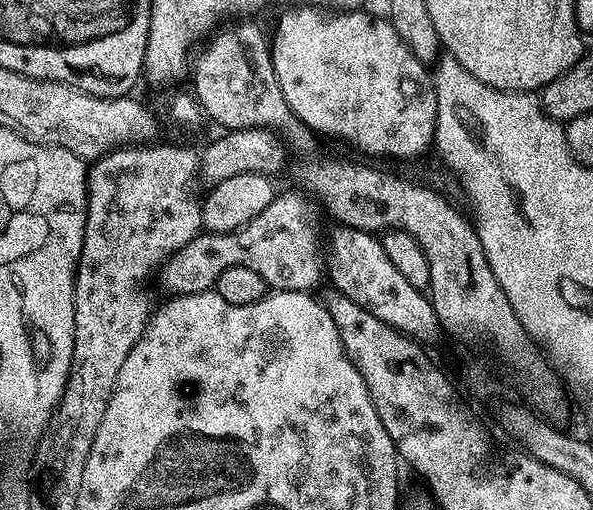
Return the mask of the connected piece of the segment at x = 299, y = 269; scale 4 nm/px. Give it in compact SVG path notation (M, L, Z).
M287 194L284 198L283 195L276 196L254 220L245 224L240 230L234 230L231 234L203 232L180 250L174 251L157 270L160 284L168 290L166 293L171 296L200 294L203 290L212 289L218 283L225 268L234 266L253 268L253 272L257 272L257 276L265 279L268 287L275 290L314 291L313 288L318 284L319 277L323 278L325 274L325 258L324 255L323 258L319 255L319 214L315 211L316 203L306 202L302 198L304 195L299 194Z

